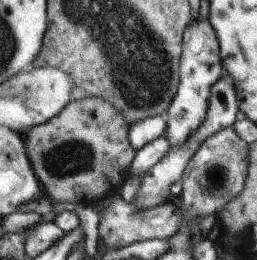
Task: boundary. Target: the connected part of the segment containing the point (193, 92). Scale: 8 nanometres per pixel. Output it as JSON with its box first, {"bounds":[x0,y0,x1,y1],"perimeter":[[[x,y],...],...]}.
{"bounds":[165,18,224,147],"perimeter":[[[193,18],[182,37],[179,62],[179,83],[175,97],[167,110],[165,135],[171,147],[180,145],[200,126],[206,115],[210,89],[222,76],[224,69],[220,56],[220,45],[210,21]]]}

